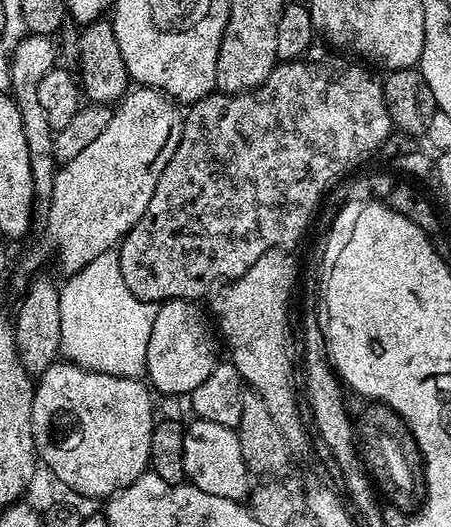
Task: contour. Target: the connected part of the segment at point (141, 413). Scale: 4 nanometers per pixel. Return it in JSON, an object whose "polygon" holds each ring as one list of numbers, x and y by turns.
{"polygon":[[67,360,53,362,50,368,46,368,44,374,39,375,32,392,32,431,34,432,37,459,43,465,48,466,50,472,54,472,54,476,58,476,58,480,62,480,62,484,66,484,66,488,73,490,81,499,101,498,101,500,107,500,111,498,113,494,120,493,131,482,141,478,149,469,150,463,148,457,150,456,152,428,154,425,151,397,153,398,153,395,150,393,149,387,140,378,123,378,122,376,114,376,113,374,83,370,80,366,75,366,75,364]]}

